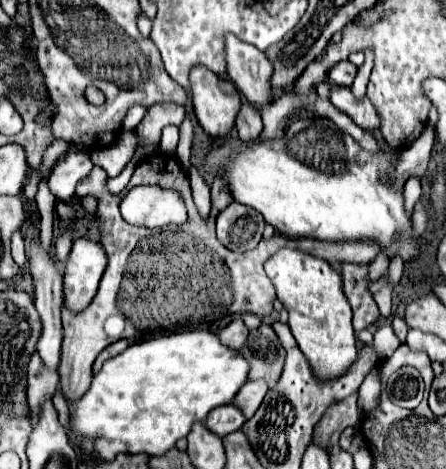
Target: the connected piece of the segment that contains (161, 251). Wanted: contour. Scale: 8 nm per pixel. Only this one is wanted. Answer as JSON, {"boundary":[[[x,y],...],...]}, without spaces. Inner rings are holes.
{"boundary":[[[158,153],[158,155],[152,155],[150,159],[142,161],[130,183],[126,185],[126,189],[120,193],[120,195],[110,195],[106,191],[106,183],[104,183],[104,169],[100,167],[94,167],[92,173],[76,187],[76,195],[84,197],[84,195],[96,195],[100,201],[98,201],[98,223],[100,223],[100,243],[102,247],[106,249],[108,253],[108,267],[102,275],[102,281],[100,281],[100,289],[94,297],[94,301],[82,311],[82,313],[70,313],[68,309],[62,307],[62,325],[64,325],[64,343],[62,343],[62,361],[60,361],[60,367],[58,367],[58,373],[60,373],[60,385],[62,385],[62,393],[66,395],[68,401],[74,401],[74,399],[80,399],[82,393],[86,393],[86,389],[90,387],[90,381],[92,381],[92,365],[94,365],[94,359],[98,357],[98,353],[108,347],[110,343],[114,343],[112,337],[108,337],[108,333],[104,331],[104,321],[108,317],[120,317],[124,319],[124,331],[120,337],[124,339],[130,339],[130,337],[140,337],[142,333],[150,333],[150,335],[156,335],[160,331],[166,331],[170,329],[172,325],[176,327],[186,327],[186,325],[196,325],[196,323],[206,323],[206,317],[208,321],[214,321],[216,317],[222,317],[222,315],[230,315],[230,313],[254,313],[254,315],[260,315],[260,317],[266,317],[272,313],[272,301],[276,299],[276,291],[274,291],[274,285],[270,283],[270,279],[266,277],[264,273],[264,261],[268,257],[272,257],[278,249],[282,247],[294,247],[294,249],[300,249],[300,251],[306,251],[310,255],[316,255],[328,263],[370,263],[378,253],[380,253],[380,245],[378,241],[310,241],[310,237],[306,239],[288,239],[288,237],[282,237],[282,235],[274,235],[272,239],[262,239],[258,243],[256,249],[250,249],[246,253],[234,253],[226,247],[220,245],[220,241],[216,239],[215,222],[216,217],[219,214],[216,209],[210,211],[210,215],[207,218],[200,217],[194,203],[192,203],[192,192],[190,187],[189,178],[180,177],[182,170],[180,163],[176,156],[164,155],[164,153]],[[136,185],[156,185],[156,187],[164,187],[164,189],[174,189],[182,195],[184,199],[184,205],[188,209],[188,221],[182,223],[180,227],[176,227],[180,233],[186,233],[188,237],[194,237],[194,241],[198,245],[184,245],[184,239],[176,239],[176,235],[164,235],[164,231],[152,231],[152,229],[140,229],[140,227],[134,227],[134,225],[128,225],[122,215],[120,215],[120,201],[122,197],[128,193],[128,189],[136,187]]]}

